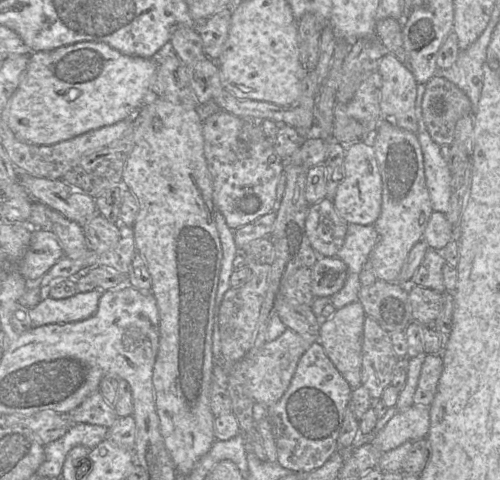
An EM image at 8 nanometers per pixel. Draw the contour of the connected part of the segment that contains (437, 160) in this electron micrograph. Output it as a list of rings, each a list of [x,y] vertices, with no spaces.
[[[418,83],[415,101],[418,119],[416,135],[423,153],[426,186],[432,209],[445,214],[449,210],[450,197],[453,193],[451,186],[452,174],[449,170],[448,162],[441,155],[440,146],[433,141],[423,121],[421,104],[424,91],[425,84]]]

